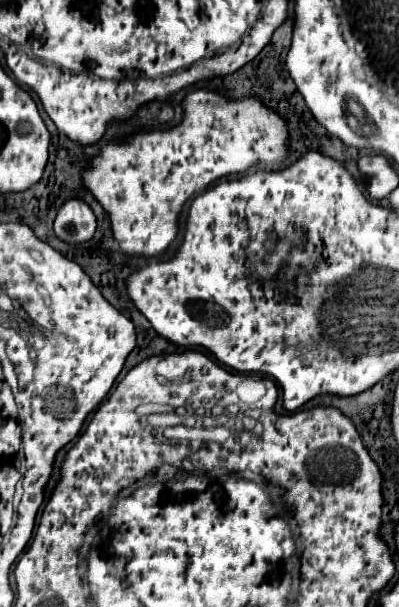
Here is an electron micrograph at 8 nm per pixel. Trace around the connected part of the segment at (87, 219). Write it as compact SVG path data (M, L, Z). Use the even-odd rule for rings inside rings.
M68 198L54 220L54 234L70 244L80 244L96 232L96 216L92 208L80 198Z

